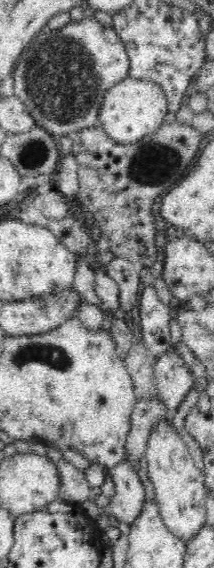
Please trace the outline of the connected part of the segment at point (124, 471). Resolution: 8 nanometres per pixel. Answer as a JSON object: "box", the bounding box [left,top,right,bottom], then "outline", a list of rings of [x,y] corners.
{"box":[104,460,145,525],"outline":[[[123,460],[117,465],[108,468],[111,479],[114,481],[115,494],[104,508],[106,515],[113,515],[128,525],[141,513],[145,499],[145,490],[142,481],[137,476],[135,464]]]}

